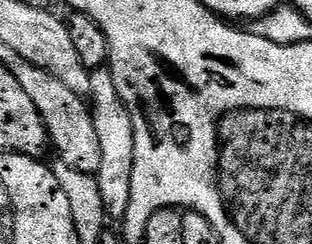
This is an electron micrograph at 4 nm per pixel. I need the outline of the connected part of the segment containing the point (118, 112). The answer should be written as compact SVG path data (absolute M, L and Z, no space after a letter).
M107 66L92 72L90 89L92 120L96 122L98 141L102 144L102 165L98 165L95 178L107 218L120 221L123 220L126 205L130 201L130 173L134 169L134 121L130 121L130 113L122 97L118 97L118 89L114 89L112 72Z

